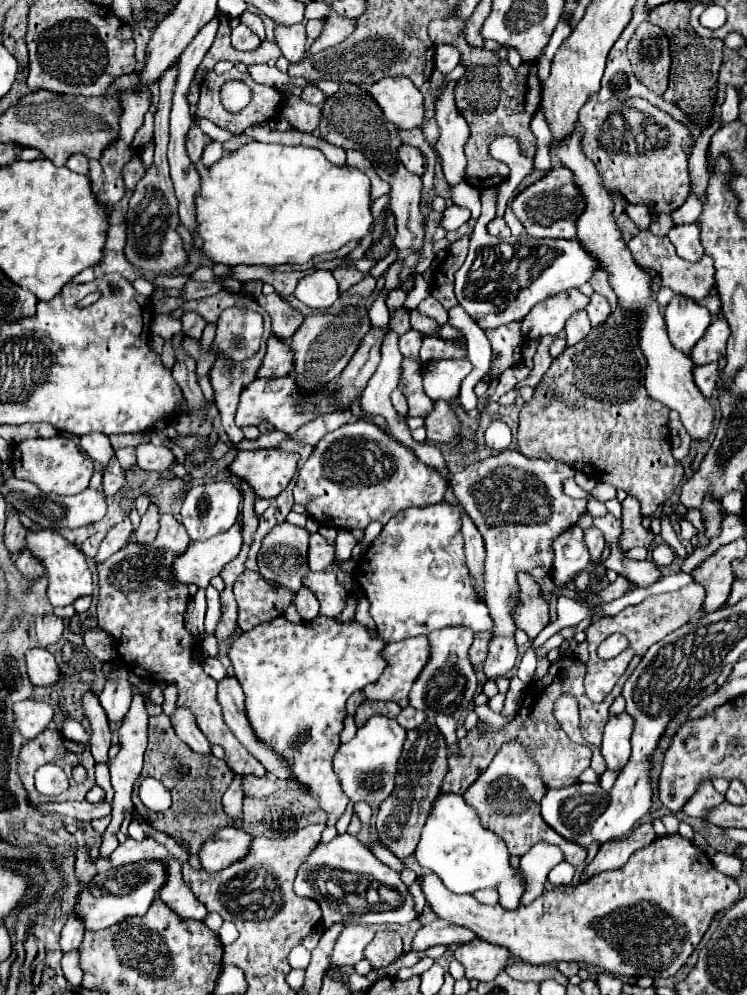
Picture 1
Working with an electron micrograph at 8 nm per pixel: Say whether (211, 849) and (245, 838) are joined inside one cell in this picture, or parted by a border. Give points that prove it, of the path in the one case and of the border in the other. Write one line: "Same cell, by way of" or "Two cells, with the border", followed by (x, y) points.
Same cell, by way of (228, 848)

